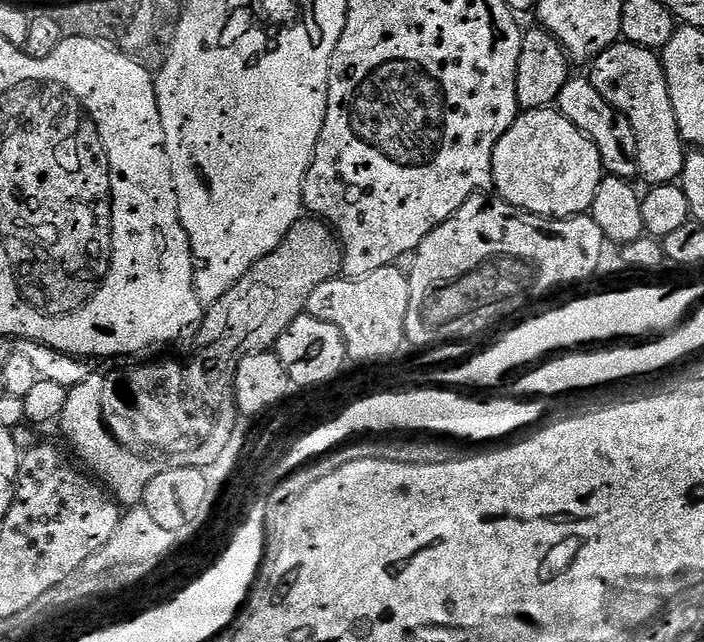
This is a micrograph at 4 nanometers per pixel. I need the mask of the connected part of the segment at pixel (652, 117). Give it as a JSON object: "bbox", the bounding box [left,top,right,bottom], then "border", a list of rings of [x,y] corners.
{"bbox":[590,42,686,185],"border":[[[617,42],[611,48],[602,50],[596,59],[591,61],[590,79],[592,84],[630,122],[630,130],[634,130],[634,138],[638,142],[638,170],[639,179],[645,180],[645,185],[677,183],[684,175],[684,157],[686,145],[682,134],[678,130],[678,118],[674,118],[674,102],[670,102],[670,86],[666,86],[666,74],[664,73],[664,61],[651,48],[639,48],[636,44]]]}

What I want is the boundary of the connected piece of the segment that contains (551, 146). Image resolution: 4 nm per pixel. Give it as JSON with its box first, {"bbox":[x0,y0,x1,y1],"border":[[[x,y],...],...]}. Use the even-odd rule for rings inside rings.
{"bbox":[492,108,605,220],"border":[[[539,108],[533,112],[521,111],[510,130],[502,134],[492,159],[492,183],[499,199],[535,216],[558,220],[585,215],[591,209],[594,194],[598,194],[598,186],[605,175],[604,163],[594,142],[577,130],[559,110],[552,108]]]}

